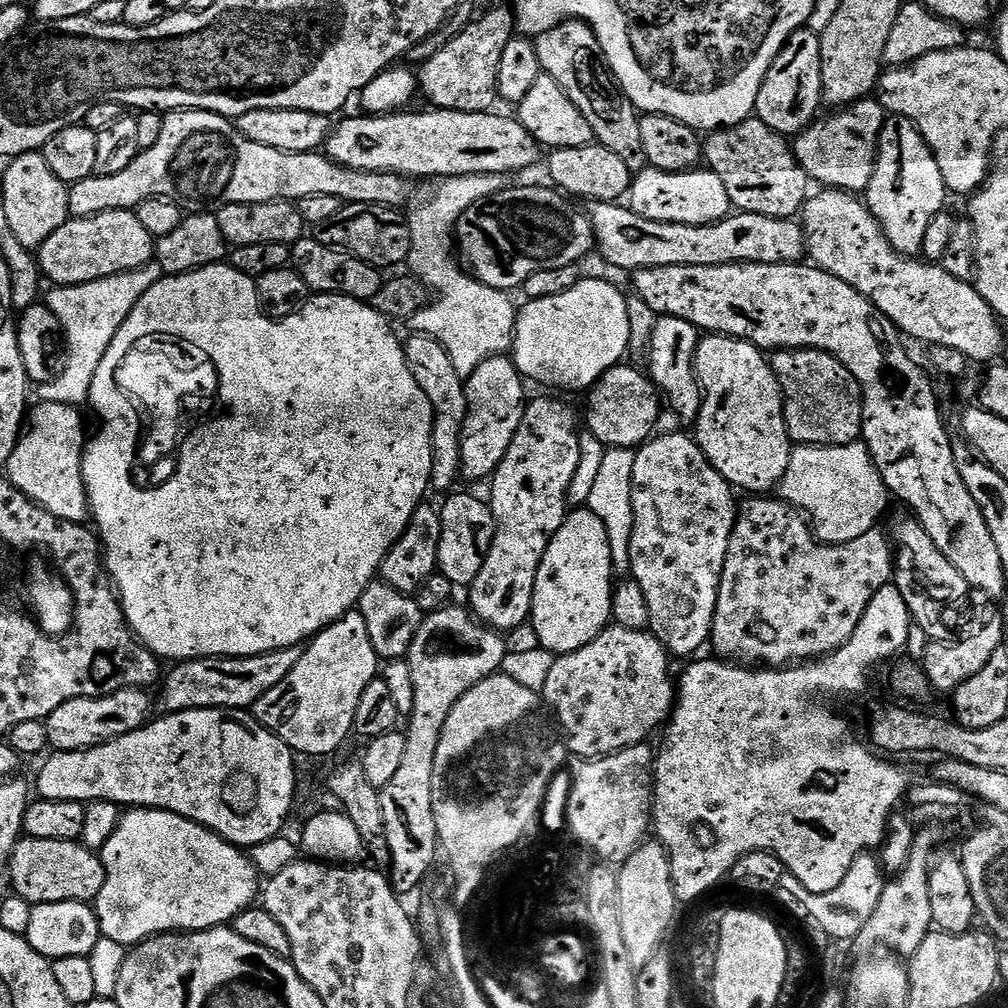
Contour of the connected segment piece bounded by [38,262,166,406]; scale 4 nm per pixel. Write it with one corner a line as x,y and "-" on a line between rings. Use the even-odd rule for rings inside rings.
158,263
147,264
129,272
120,272
110,278
102,278
85,284
66,284
53,287
52,293
46,296
48,309
60,319
64,327
64,343
68,349
66,370
54,382
39,385
39,399
43,402
62,402
84,406
89,403
88,395
94,382
94,374
98,374
98,366
102,366
102,358
106,350
110,350
110,342
114,342
114,334
126,322
130,310
165,273

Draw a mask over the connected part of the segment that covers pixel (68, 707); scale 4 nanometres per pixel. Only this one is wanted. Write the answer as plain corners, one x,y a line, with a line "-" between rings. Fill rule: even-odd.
123,688
109,696
74,698
70,702
62,702
62,706
58,706
58,710
54,710
54,714
50,714
44,721
48,748
56,752
84,752
87,748
96,748
100,744
137,732
149,723
153,715
154,700
148,694
143,688

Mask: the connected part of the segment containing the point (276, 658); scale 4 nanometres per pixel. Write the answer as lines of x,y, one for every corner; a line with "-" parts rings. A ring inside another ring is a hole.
295,644
289,648
283,648
277,652
267,652
257,656
208,656
205,660
186,660
175,665
176,668
164,680
164,689
158,696
158,704
164,707
165,713
185,712
195,708
238,708
241,710
251,709
266,694
266,690
274,690
294,666
298,666
298,658
302,658
304,644

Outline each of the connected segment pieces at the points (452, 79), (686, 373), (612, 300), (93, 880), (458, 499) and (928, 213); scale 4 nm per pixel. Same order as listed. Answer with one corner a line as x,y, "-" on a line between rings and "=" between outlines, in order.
497,6
488,9
483,16
477,18
473,24
466,26
455,38
450,40
434,58
425,60
418,74
418,88
429,100
432,108
445,108
455,112
487,112
484,104
495,109
498,104
496,83
498,82
498,62
502,62
502,50
506,50
506,38
513,35
516,17
511,7
=
661,316
654,326
652,341
648,344
646,361
647,375
662,393
663,399
676,411
680,420
695,421
700,415
702,393
696,378
696,347
702,339
701,333
690,322
673,316
=
582,278
573,288
566,290
566,294
558,294
554,298
528,300
525,305
525,308
521,307
516,313
516,332
512,335
512,347
510,349
510,358
516,363
516,368
525,381
532,382
532,380
537,380
540,384
549,384
550,387
561,388
564,392
582,391
581,393
583,393
585,390
591,390
610,369
615,368
617,364
621,363
629,355
630,314
628,313
628,301
625,293
620,293
608,280
588,280
588,278
=
28,836
16,843
12,855
8,876
12,880
11,891
17,896
26,898
33,906
50,902
95,902
102,886
106,882
104,861
93,849
84,847
83,843
74,840
47,840
=
456,490
447,497
438,511
442,522
442,538
438,542
438,571
454,586
471,586
474,578
478,578
478,570
482,570
482,562
486,562
486,554
494,542
496,519
491,507
484,504
476,496
468,492
=
904,116
885,119
866,203
882,226
890,246
909,258
919,257
924,250
926,230
930,222
934,222
934,218
945,211
944,199
949,199
949,196
948,187
942,182
942,170
938,170
938,162
915,122

